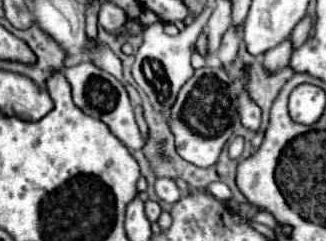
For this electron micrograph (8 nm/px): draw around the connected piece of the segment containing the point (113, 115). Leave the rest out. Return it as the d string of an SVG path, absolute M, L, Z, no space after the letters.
M80 63L74 67L64 69L64 77L72 87L72 99L76 103L76 107L80 107L86 115L100 119L102 123L106 123L106 127L132 151L142 147L142 135L138 131L136 119L134 119L134 111L132 111L132 103L130 97L126 93L126 87L108 71L96 67L94 63Z

